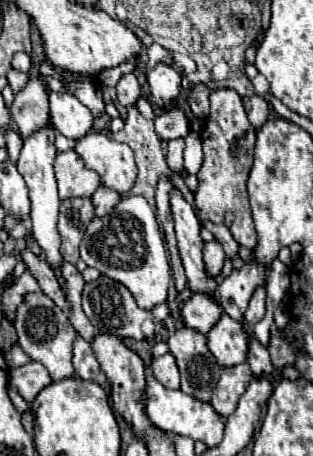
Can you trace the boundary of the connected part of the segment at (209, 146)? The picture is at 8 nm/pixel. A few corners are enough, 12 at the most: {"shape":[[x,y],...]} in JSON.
{"shape":[[232,88],[210,94],[196,208],[256,248],[246,180],[256,128]]}

